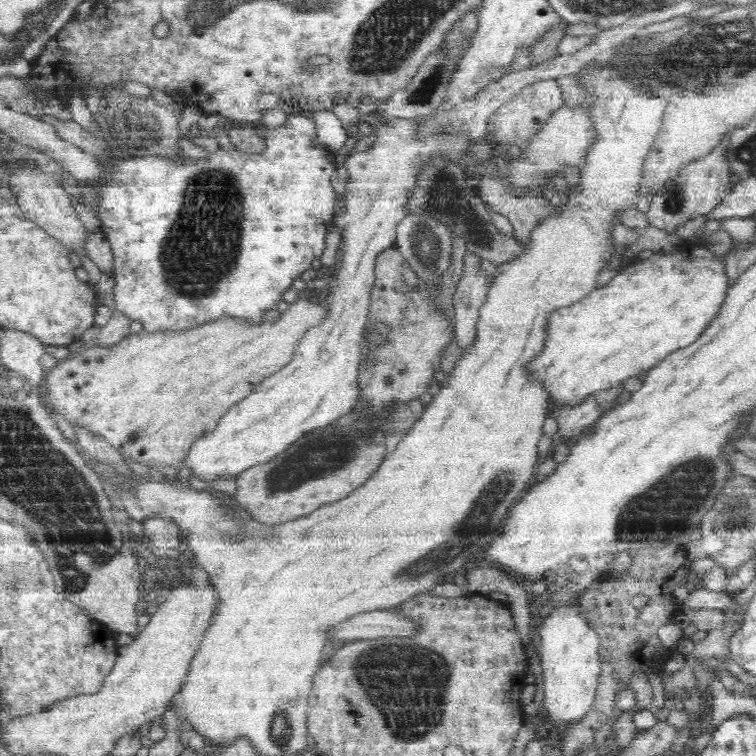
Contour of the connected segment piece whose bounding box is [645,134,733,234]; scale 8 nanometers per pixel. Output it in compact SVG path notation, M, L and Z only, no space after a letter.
M727 134L711 154L684 166L677 179L668 182L666 190L654 196L646 214L648 227L657 228L664 234L674 234L678 228L684 228L690 220L698 215L709 213L726 196L733 184L730 182L725 167L724 150L726 150Z

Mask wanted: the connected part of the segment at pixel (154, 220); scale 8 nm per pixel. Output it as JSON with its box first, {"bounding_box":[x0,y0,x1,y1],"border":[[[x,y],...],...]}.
{"bounding_box":[95,116,336,334],"border":[[[289,116],[288,120],[276,129],[264,128],[261,132],[267,145],[267,150],[263,154],[246,154],[233,150],[232,147],[224,145],[223,148],[210,155],[204,160],[192,160],[186,166],[174,166],[175,162],[168,162],[163,158],[128,158],[112,161],[114,164],[114,174],[104,180],[104,185],[100,185],[97,191],[100,199],[95,206],[98,210],[98,218],[102,222],[101,232],[106,235],[111,244],[112,260],[114,260],[114,286],[110,290],[110,302],[114,306],[114,315],[123,316],[129,324],[138,322],[142,326],[141,331],[148,334],[158,332],[188,332],[200,326],[207,326],[210,322],[236,322],[246,328],[250,326],[262,326],[266,324],[266,314],[276,310],[278,302],[282,302],[286,290],[292,288],[292,282],[301,278],[306,270],[312,268],[312,261],[320,258],[324,248],[324,236],[327,228],[331,225],[334,214],[335,194],[330,185],[330,176],[334,174],[336,167],[326,159],[329,149],[324,146],[321,149],[314,148],[312,140],[316,138],[315,122],[302,116]]]}

